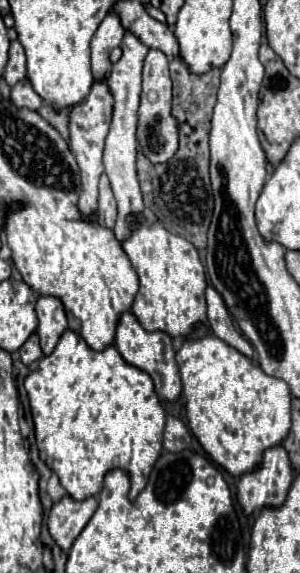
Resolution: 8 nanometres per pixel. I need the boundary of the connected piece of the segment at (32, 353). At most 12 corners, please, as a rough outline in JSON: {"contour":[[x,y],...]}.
{"contour":[[32,334],[20,348],[22,364],[42,358],[38,336]]}

